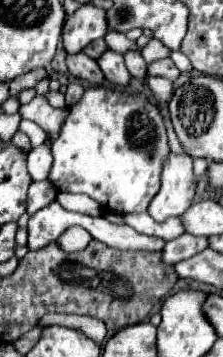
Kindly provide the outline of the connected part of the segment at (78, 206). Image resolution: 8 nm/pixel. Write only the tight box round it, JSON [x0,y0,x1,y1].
[56,192,102,216]

